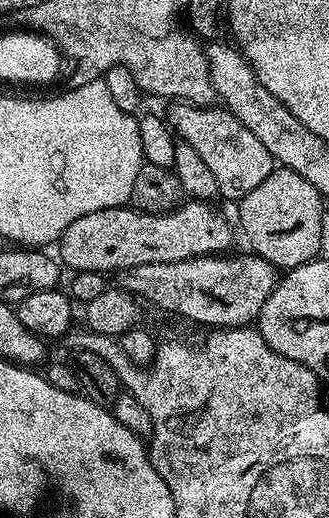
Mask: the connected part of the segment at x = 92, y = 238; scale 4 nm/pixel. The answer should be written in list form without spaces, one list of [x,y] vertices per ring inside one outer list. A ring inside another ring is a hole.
[[[184,201],[173,211],[154,215],[141,211],[131,205],[101,209],[97,213],[85,213],[85,217],[77,217],[73,225],[65,229],[65,233],[57,241],[58,258],[64,268],[71,267],[72,272],[101,271],[104,273],[122,273],[130,267],[149,265],[153,261],[185,261],[196,259],[202,255],[222,255],[232,250],[231,242],[235,235],[231,232],[231,223],[207,201]]]

